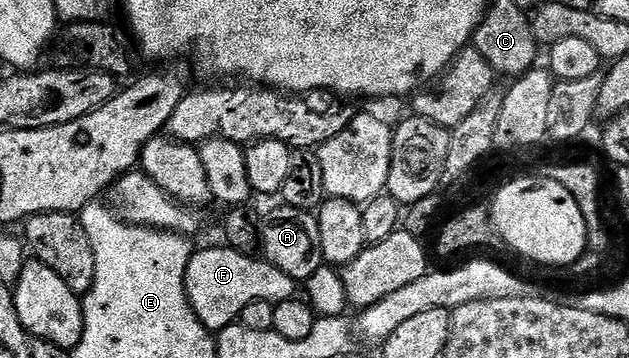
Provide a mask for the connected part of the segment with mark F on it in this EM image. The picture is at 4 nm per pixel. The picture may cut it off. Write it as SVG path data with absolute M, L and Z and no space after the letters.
M229 247L222 249L201 249L190 258L186 268L186 294L204 327L221 331L235 324L241 318L248 303L267 301L279 305L295 300L299 282L293 281L280 267L258 255L241 253Z

